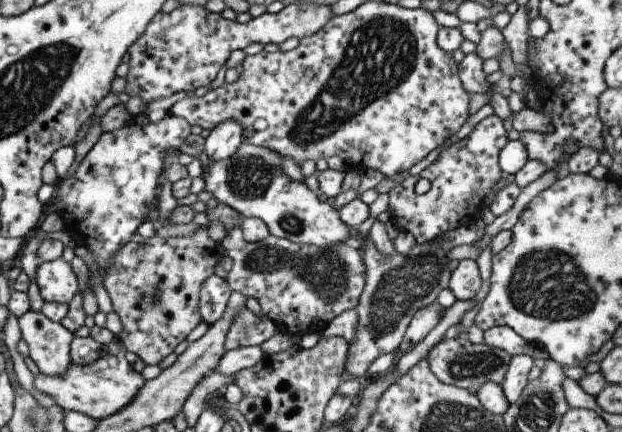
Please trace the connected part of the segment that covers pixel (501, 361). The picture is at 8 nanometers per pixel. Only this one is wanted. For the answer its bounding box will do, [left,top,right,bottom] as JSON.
[427,335,510,394]

